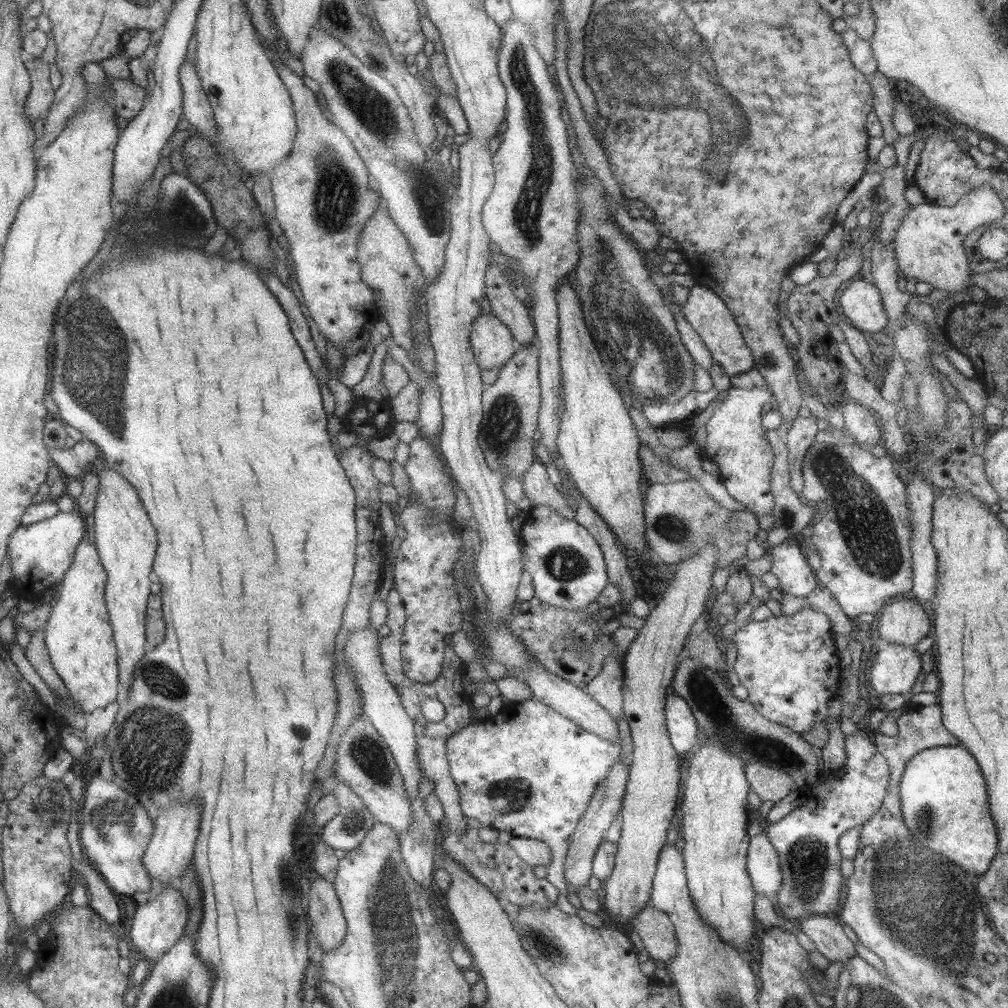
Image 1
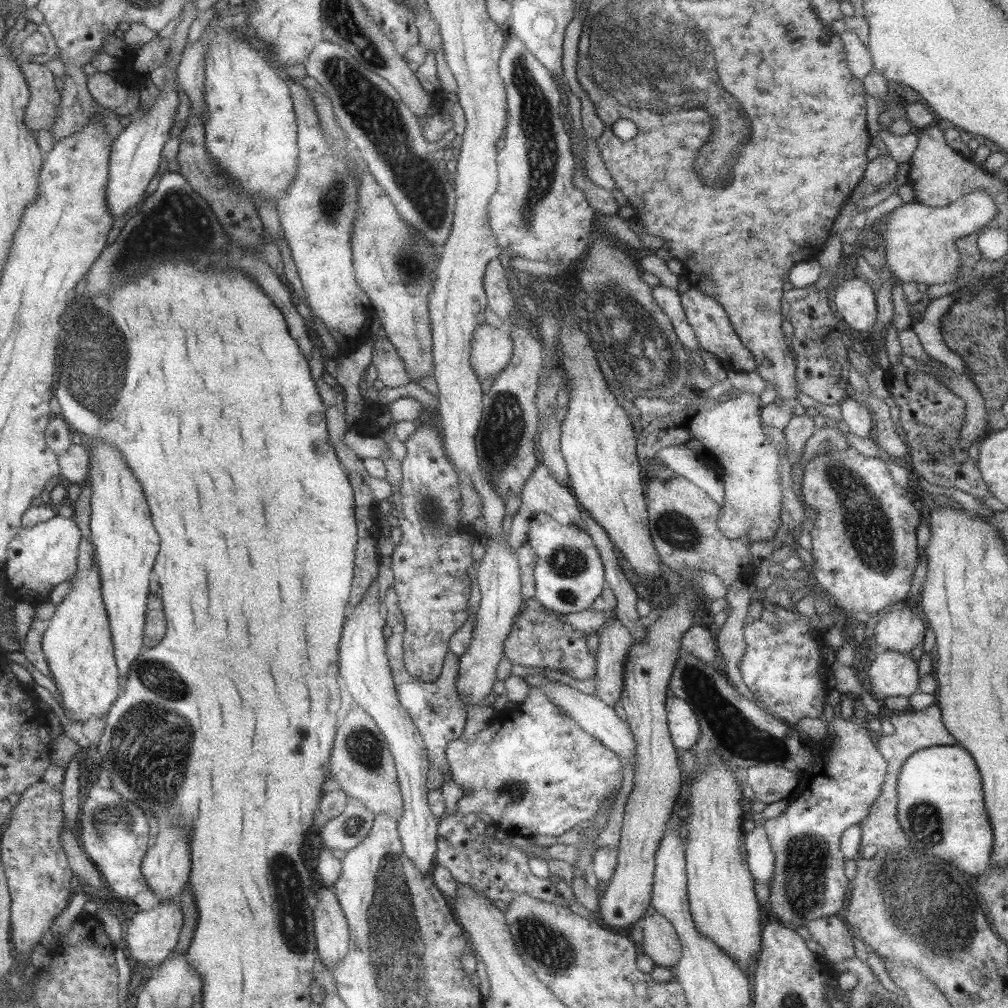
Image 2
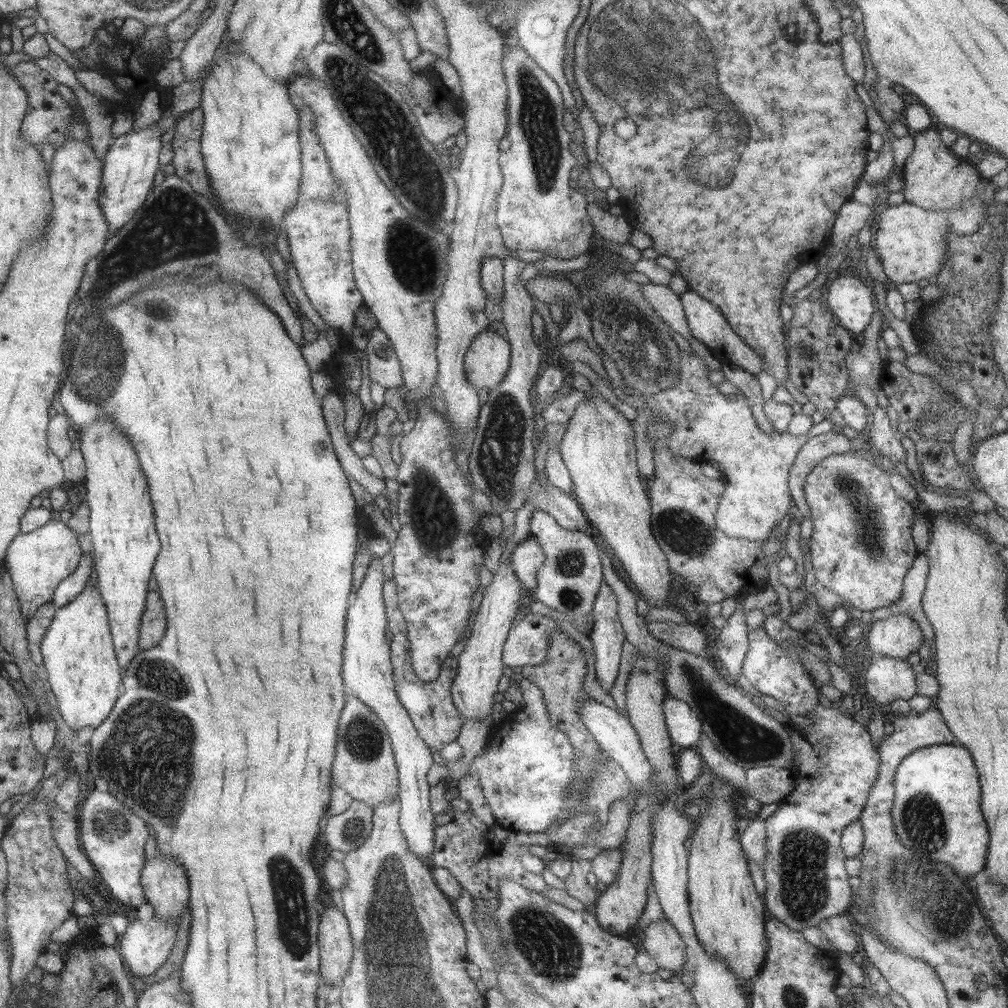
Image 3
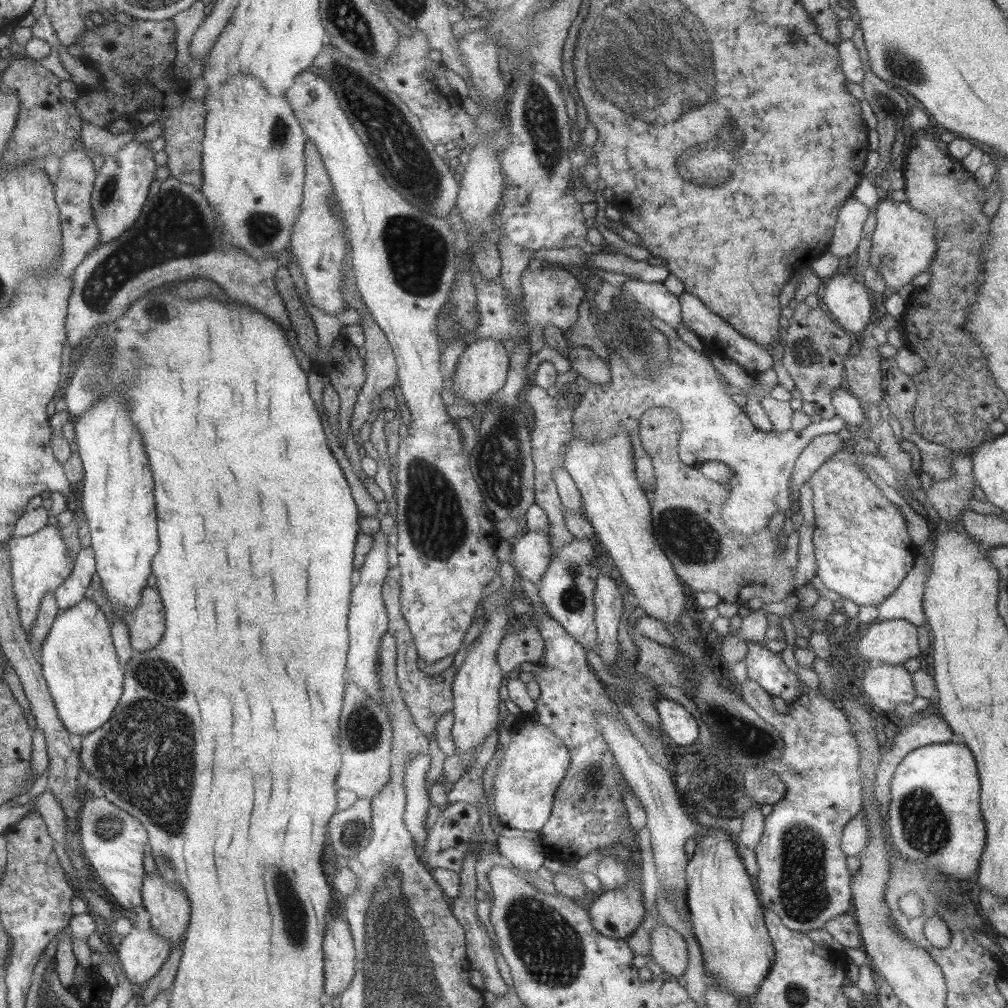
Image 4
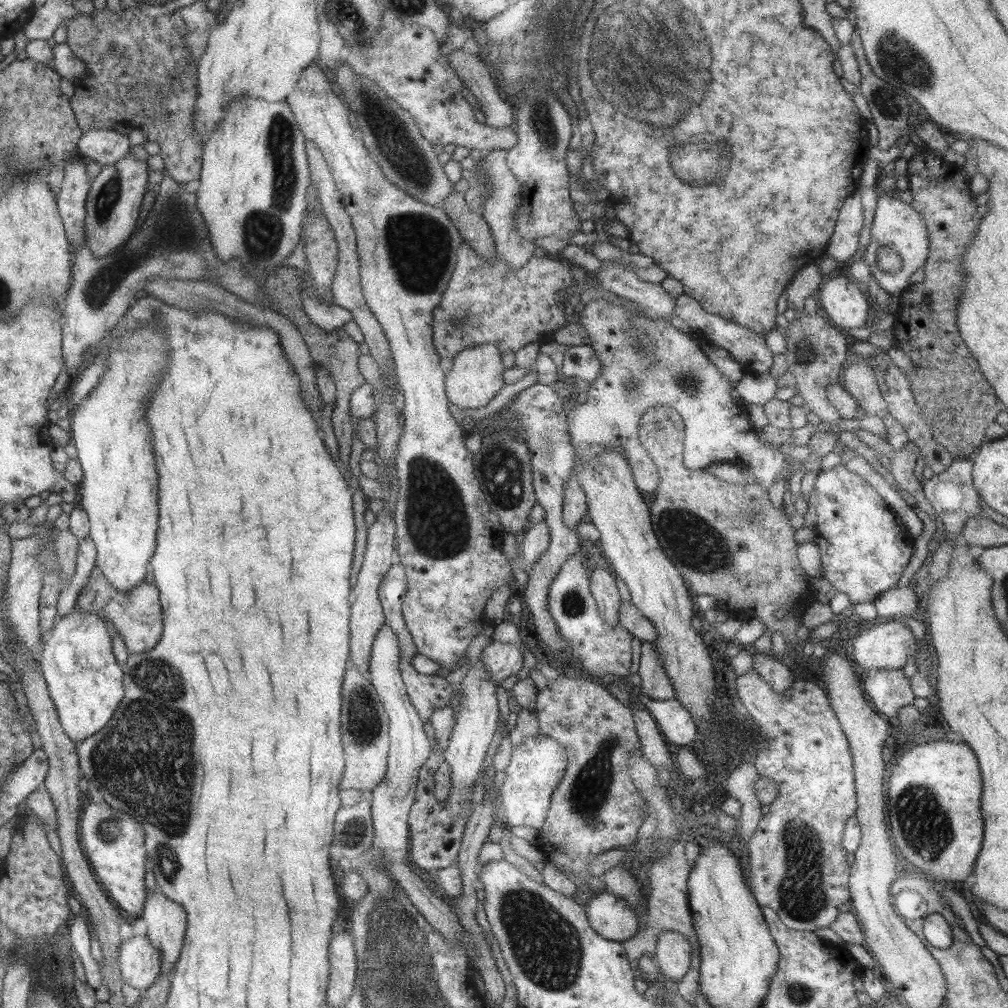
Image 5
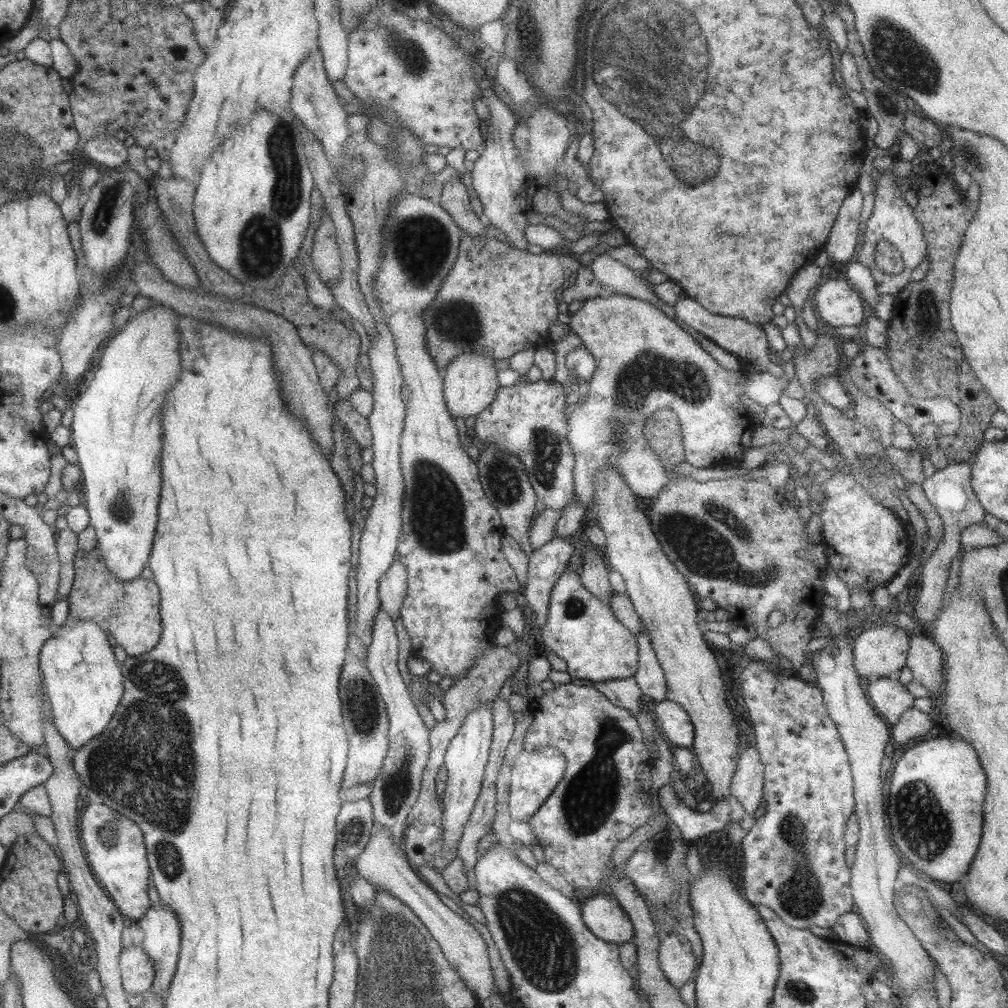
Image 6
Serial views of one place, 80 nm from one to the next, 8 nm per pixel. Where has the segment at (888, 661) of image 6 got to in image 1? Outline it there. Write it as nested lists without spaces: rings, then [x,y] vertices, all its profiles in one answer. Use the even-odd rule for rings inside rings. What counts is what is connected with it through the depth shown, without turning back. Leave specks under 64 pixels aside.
[[[911,593],[890,598],[879,612],[881,643],[915,646],[931,633],[932,621],[926,606]]]

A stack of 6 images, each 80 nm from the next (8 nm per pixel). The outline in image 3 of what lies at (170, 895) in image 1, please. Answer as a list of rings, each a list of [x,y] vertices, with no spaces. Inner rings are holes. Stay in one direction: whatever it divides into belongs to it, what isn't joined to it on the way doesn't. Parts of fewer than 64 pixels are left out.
[[[153,915],[148,923],[142,924],[137,918],[131,916],[131,920],[119,940],[121,944],[119,955],[122,965],[127,966],[126,970],[129,970],[135,977],[143,979],[161,967],[174,946],[178,924],[179,918],[178,920],[174,920],[174,918],[160,920]]]

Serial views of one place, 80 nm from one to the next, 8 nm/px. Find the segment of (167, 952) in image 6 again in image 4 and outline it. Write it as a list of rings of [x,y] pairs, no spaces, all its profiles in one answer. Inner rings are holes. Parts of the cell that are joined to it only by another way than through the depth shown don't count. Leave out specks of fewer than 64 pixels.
[[[154,871],[151,875],[145,873],[142,880],[141,896],[142,908],[149,913],[150,930],[162,936],[168,942],[170,948],[175,947],[182,940],[190,917],[189,901],[182,888],[176,886],[176,884],[167,886],[166,882]]]

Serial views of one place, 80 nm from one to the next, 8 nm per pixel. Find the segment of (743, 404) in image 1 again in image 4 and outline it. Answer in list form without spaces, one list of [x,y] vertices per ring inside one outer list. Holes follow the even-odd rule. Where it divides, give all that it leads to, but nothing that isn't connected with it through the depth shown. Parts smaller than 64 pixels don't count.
[[[669,337],[668,362],[659,374],[647,372],[636,377],[622,358],[607,348],[609,352],[609,382],[607,385],[594,384],[589,388],[589,400],[581,400],[571,417],[572,430],[585,442],[604,440],[622,430],[628,434],[635,464],[637,483],[641,489],[651,489],[655,483],[654,469],[649,455],[641,446],[638,437],[640,416],[649,407],[667,407],[677,413],[682,424],[678,442],[679,458],[687,467],[698,468],[707,460],[723,462],[735,473],[729,480],[729,499],[721,507],[721,518],[729,532],[739,532],[745,536],[759,532],[767,526],[769,518],[777,512],[794,507],[791,495],[791,472],[795,459],[799,458],[806,444],[818,434],[834,436],[847,423],[835,415],[819,422],[809,423],[801,430],[789,429],[785,432],[763,432],[755,428],[743,411],[732,399],[731,390],[715,370],[713,363],[703,353],[689,347],[679,337]]]

